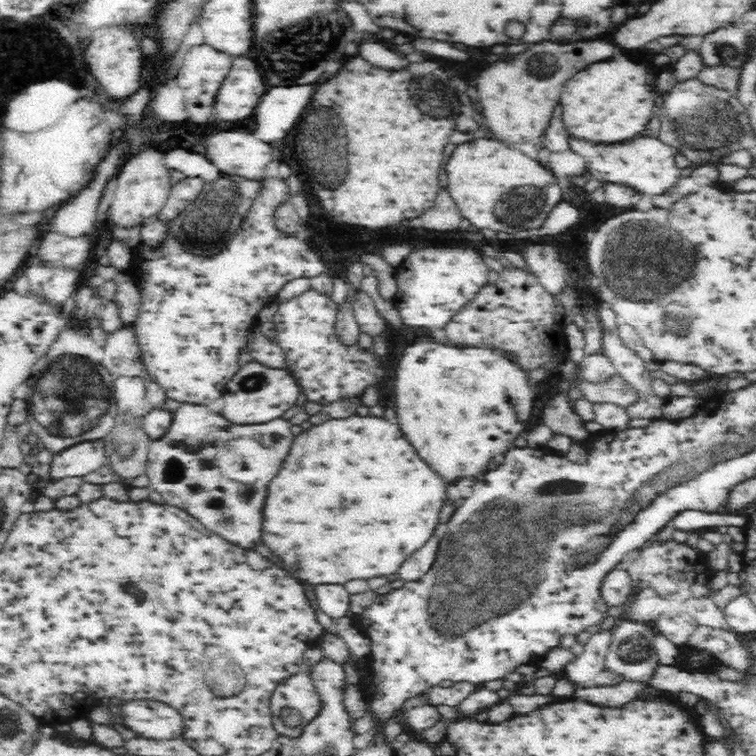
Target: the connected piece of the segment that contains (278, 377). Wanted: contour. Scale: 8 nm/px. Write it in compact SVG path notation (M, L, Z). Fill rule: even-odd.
M249 359L248 363L242 366L228 382L217 407L221 415L231 424L242 426L271 422L282 416L294 418L294 414L286 412L295 412L301 402L301 388L287 369L273 370Z

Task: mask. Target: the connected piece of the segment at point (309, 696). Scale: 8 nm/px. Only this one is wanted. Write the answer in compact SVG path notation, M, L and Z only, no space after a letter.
M308 672L287 678L272 693L270 710L279 735L297 739L321 708L318 693Z

